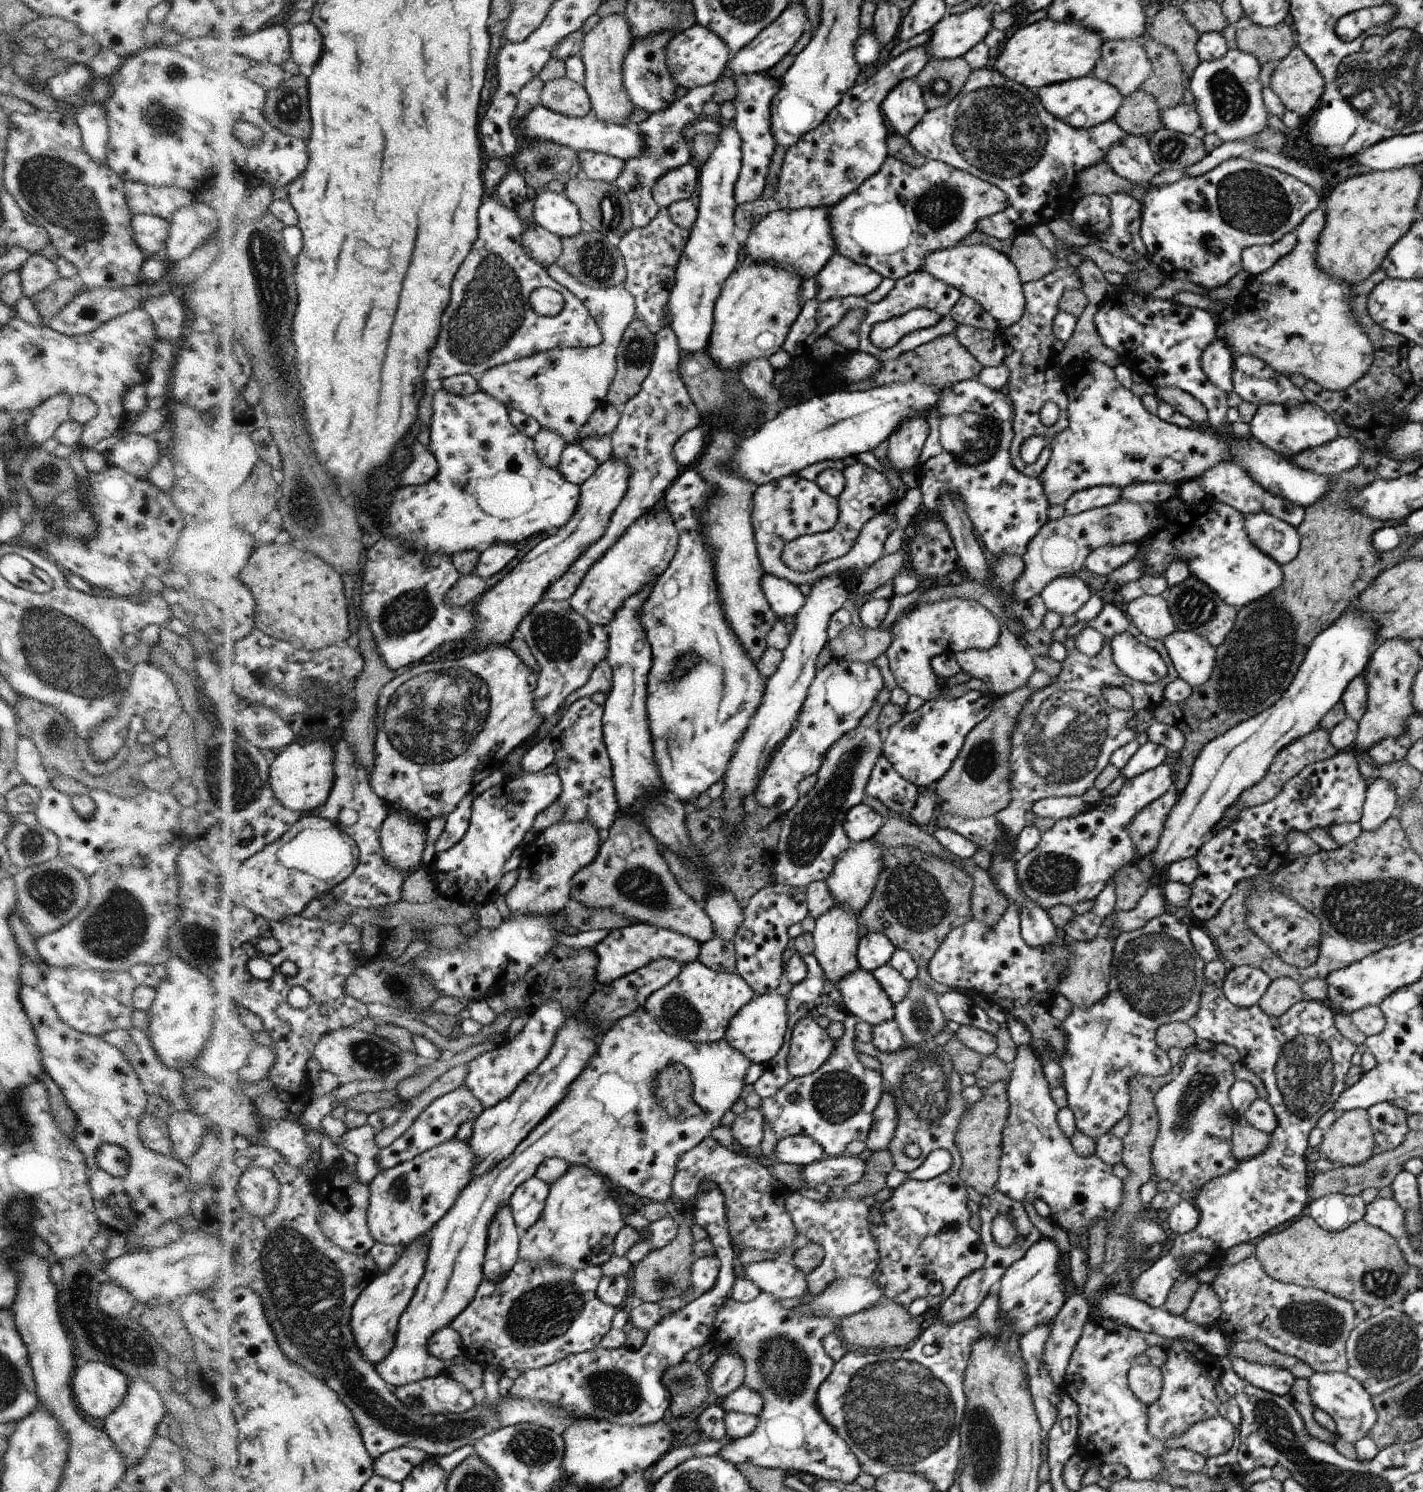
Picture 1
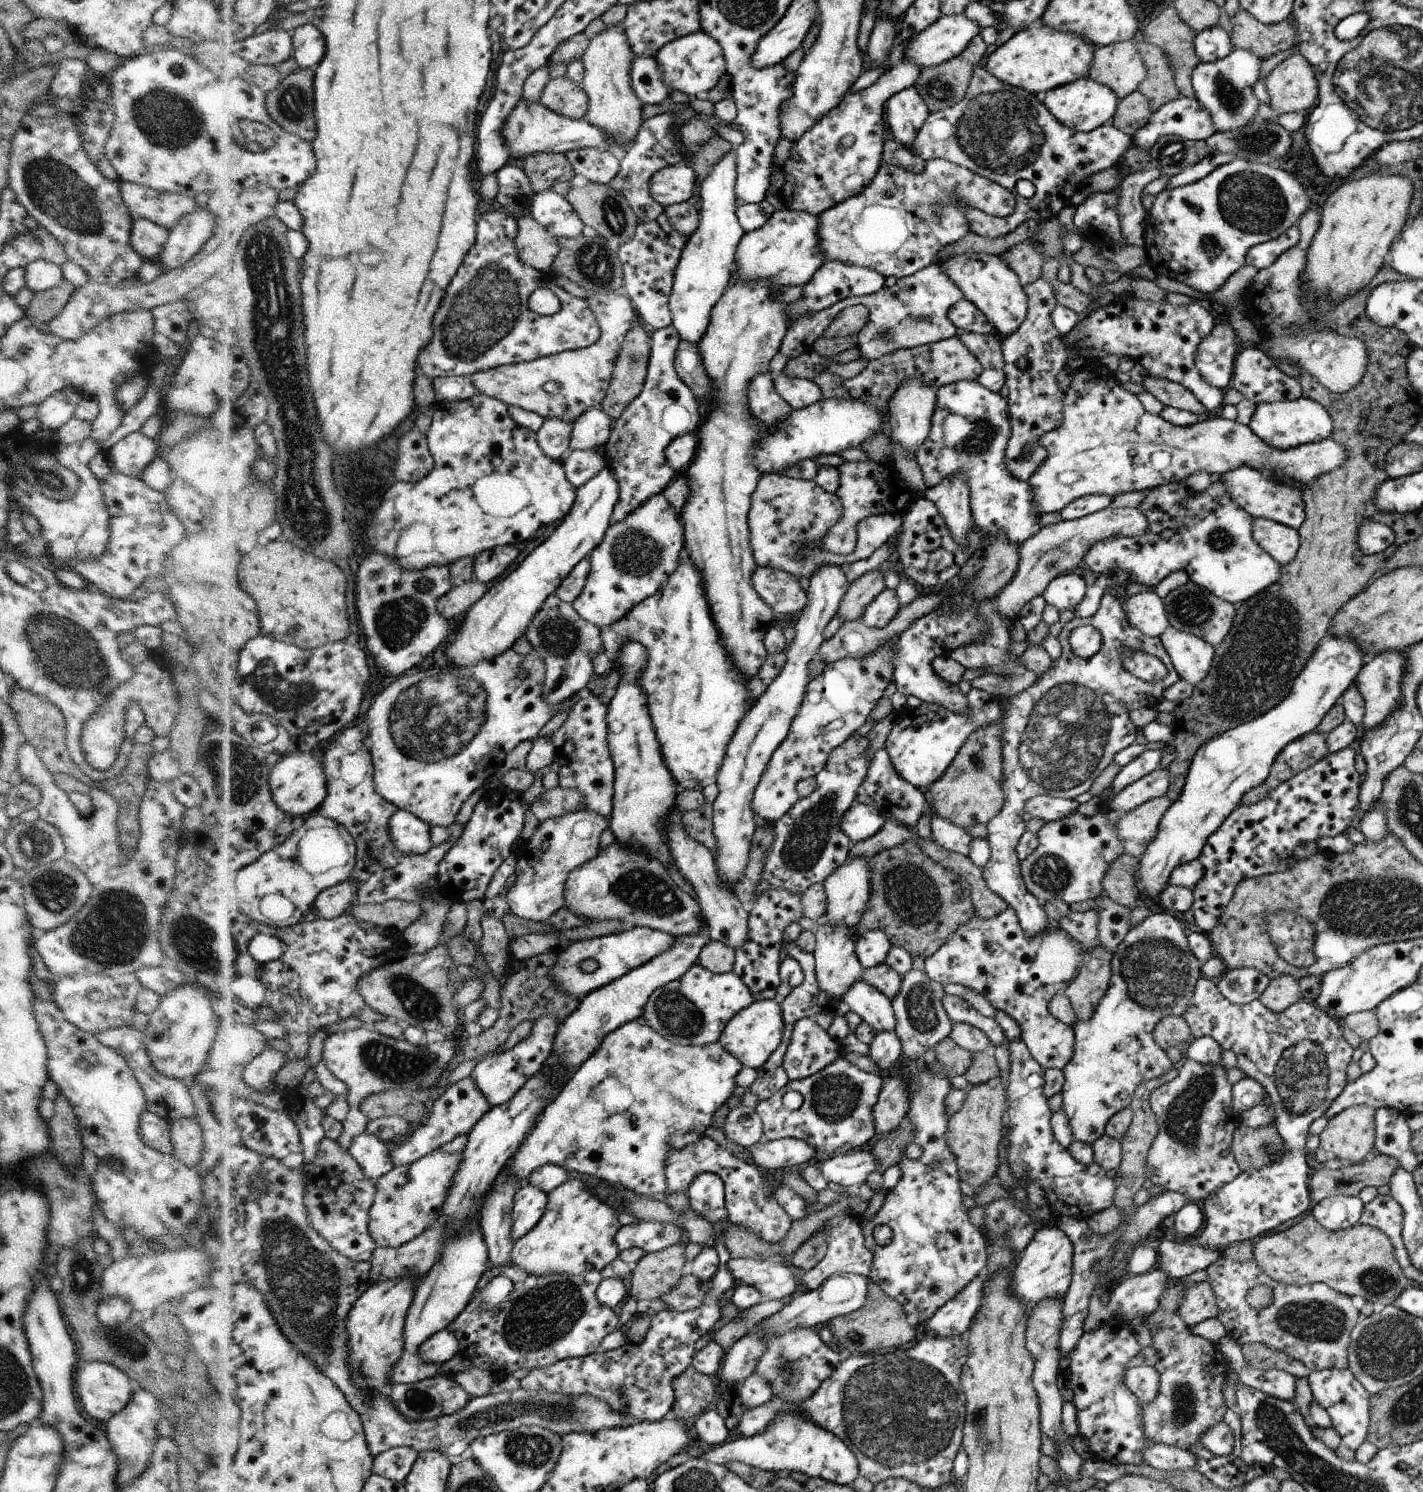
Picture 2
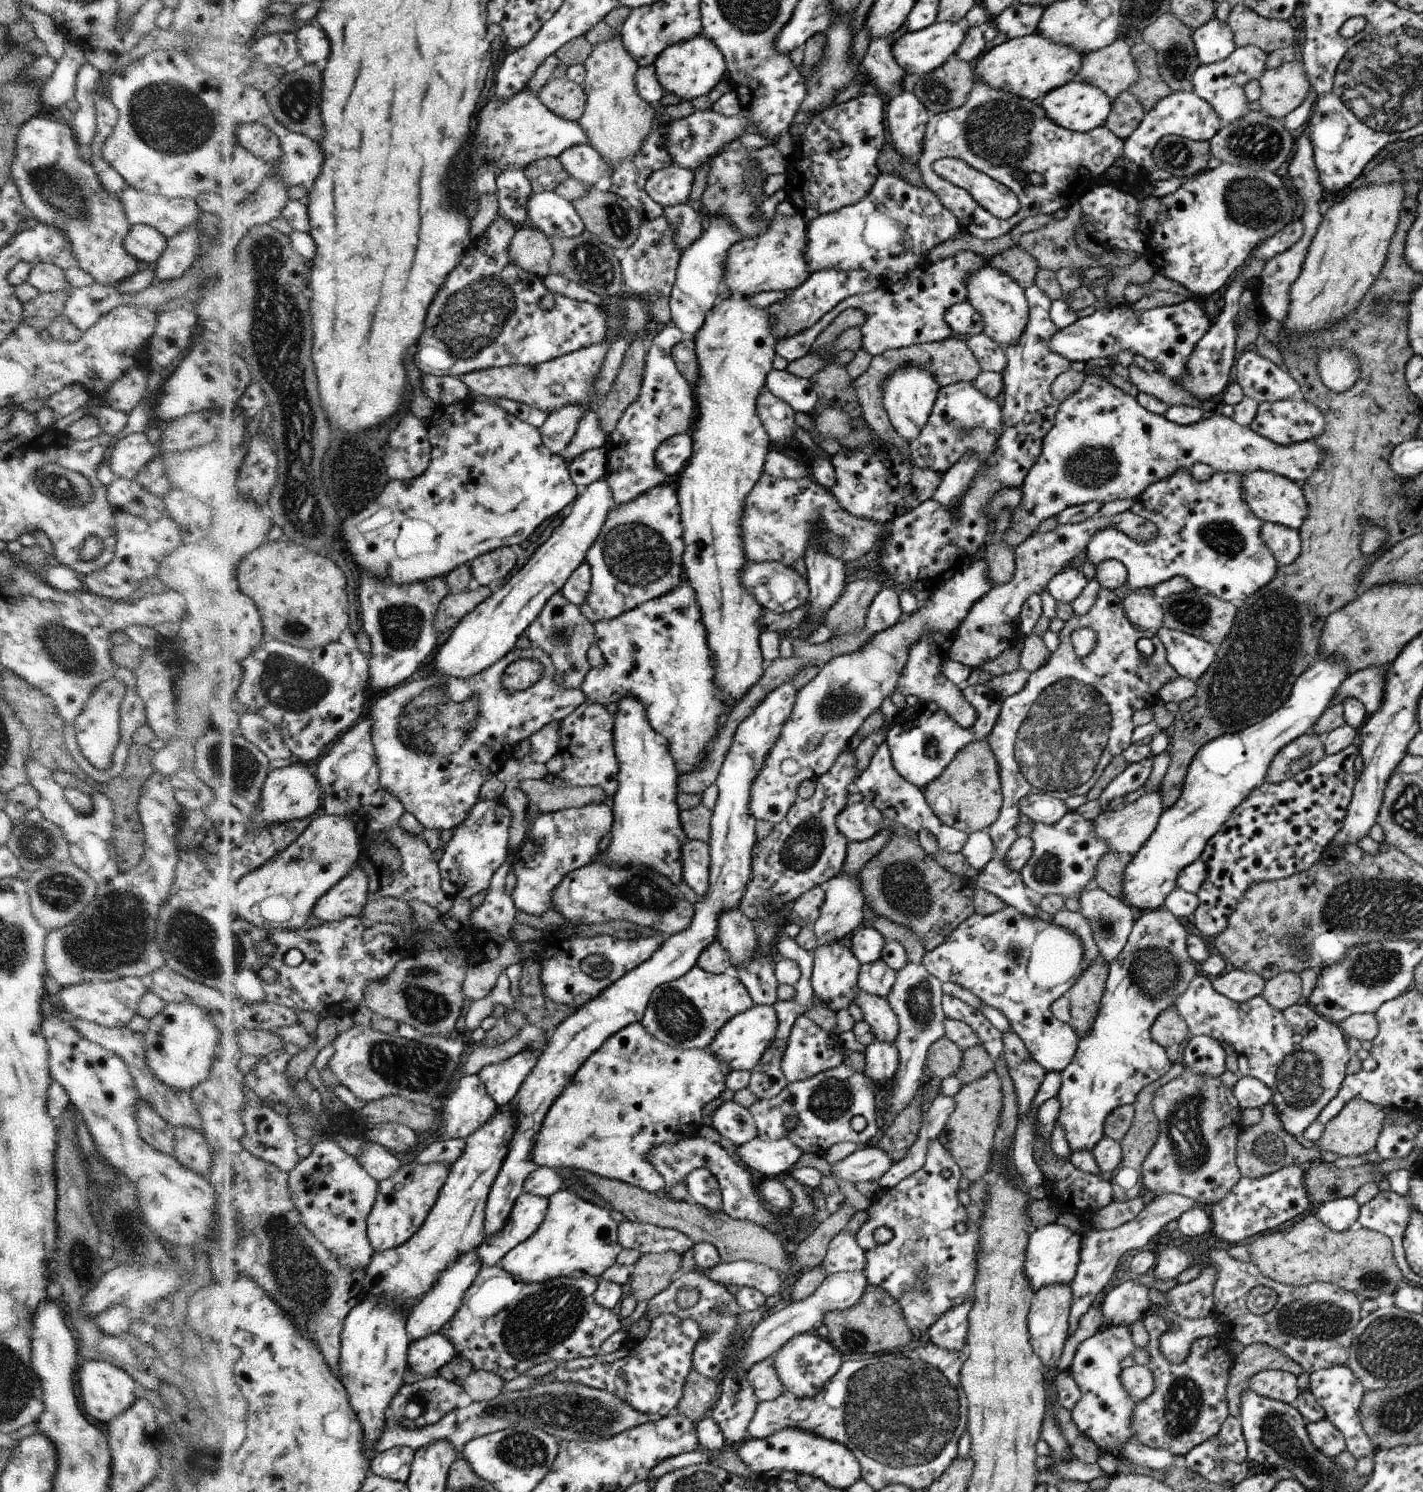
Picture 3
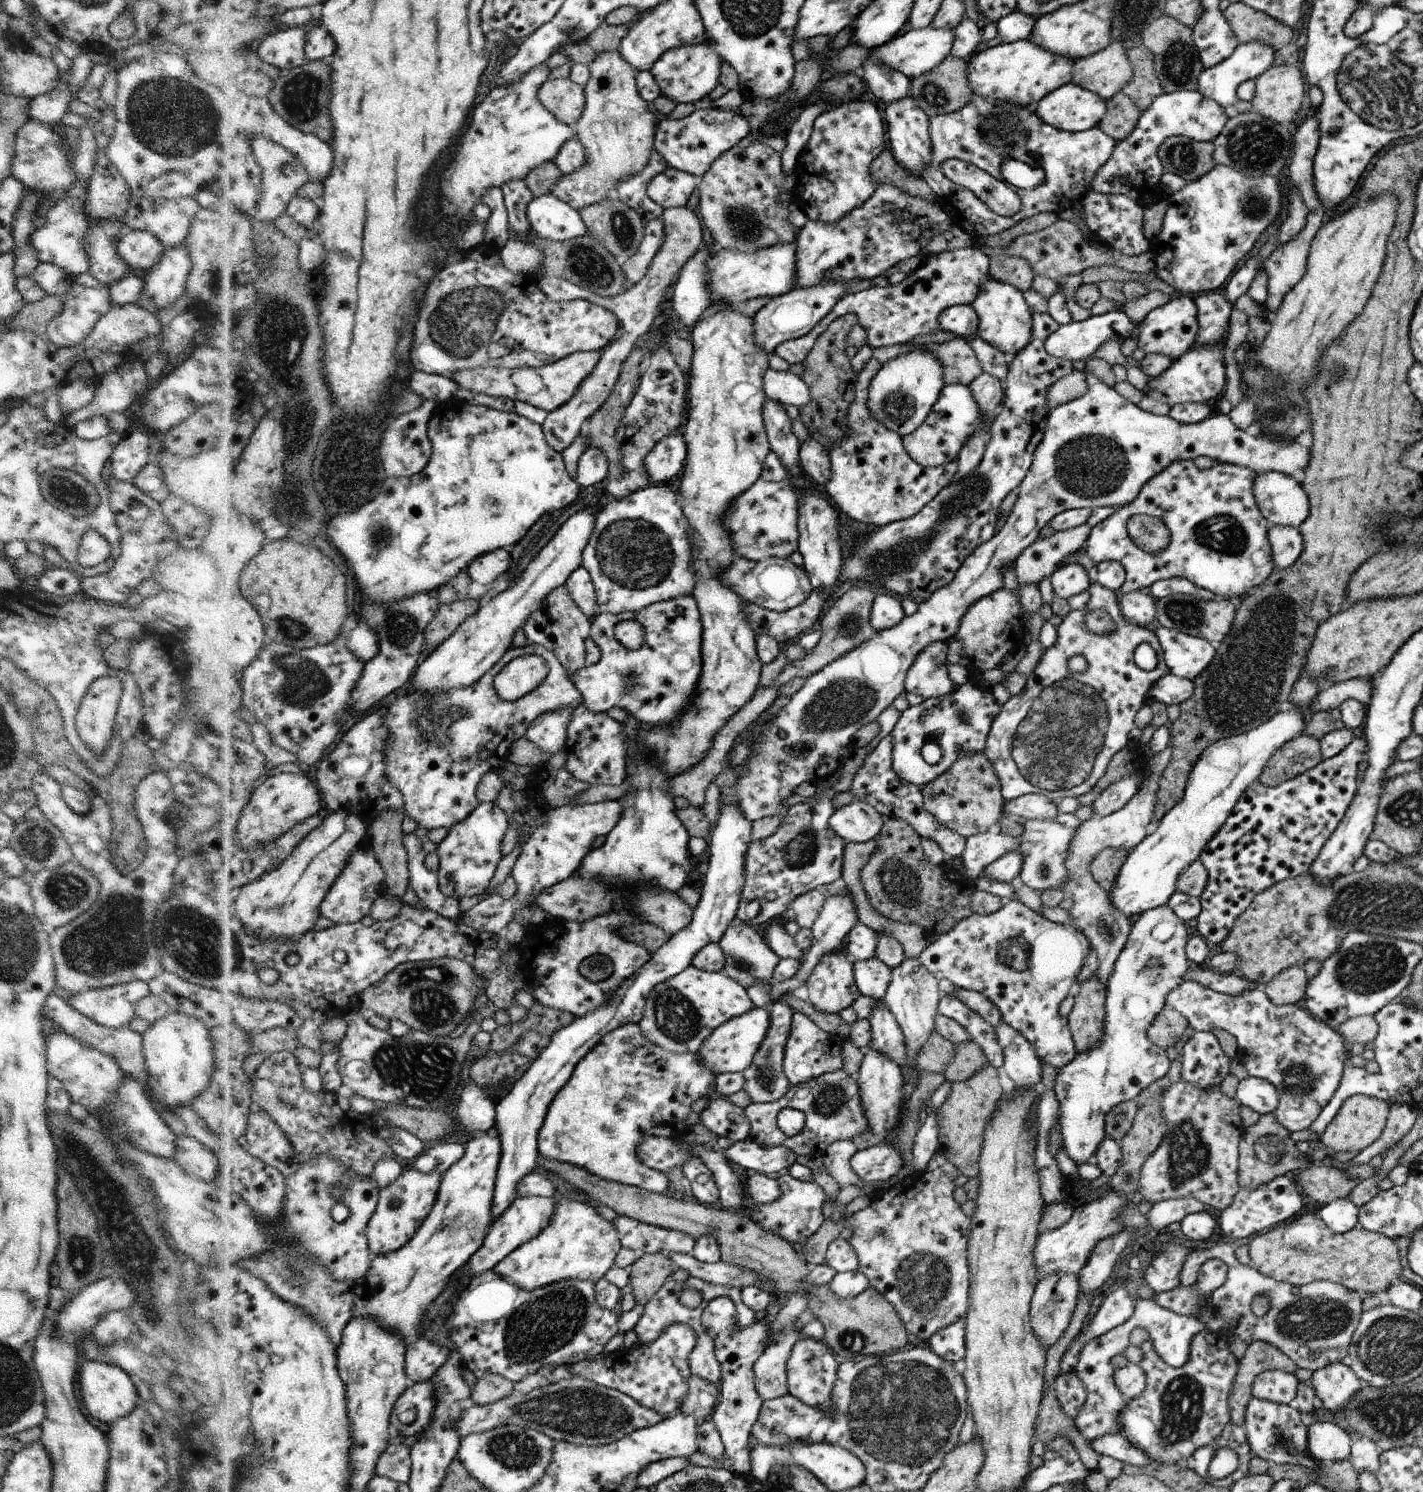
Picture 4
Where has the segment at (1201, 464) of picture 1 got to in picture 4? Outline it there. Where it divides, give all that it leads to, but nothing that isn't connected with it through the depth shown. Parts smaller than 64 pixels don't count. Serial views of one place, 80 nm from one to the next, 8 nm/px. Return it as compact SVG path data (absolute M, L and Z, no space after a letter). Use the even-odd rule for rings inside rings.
M1092 374L1086 375L1086 383L1088 390L1084 396L1050 411L1045 437L1033 454L1033 465L1016 492L1016 504L998 534L990 538L990 542L978 546L966 558L950 585L942 586L929 601L919 602L918 610L912 616L905 616L900 624L893 628L875 632L875 636L870 640L862 642L854 650L836 658L822 670L806 678L804 686L790 698L790 702L780 710L780 714L772 722L766 722L762 726L760 736L752 744L752 754L748 756L744 770L738 774L736 770L724 768L722 774L716 778L715 783L721 791L721 804L740 804L744 818L754 823L766 816L784 814L786 806L783 801L792 796L794 788L798 788L802 782L818 785L839 772L840 764L852 754L852 750L846 746L854 732L870 724L872 720L877 720L898 696L905 694L906 674L909 673L910 666L914 665L918 652L925 650L932 642L945 643L956 635L958 626L970 606L1003 588L1002 572L1006 568L1013 568L1016 558L1022 555L1022 550L1034 544L1041 531L1058 514L1071 509L1097 509L1104 506L1122 508L1130 505L1139 496L1146 482L1150 482L1154 476L1158 476L1162 470L1178 460L1194 461L1199 456L1207 456L1215 463L1244 466L1254 472L1276 471L1290 476L1297 469L1306 470L1306 466L1310 464L1310 448L1304 448L1294 441L1283 444L1272 442L1270 437L1259 435L1253 430L1240 430L1237 424L1223 413L1210 416L1201 422L1182 424L1169 415L1154 415L1142 410L1139 404L1124 400L1114 388L1106 386Z

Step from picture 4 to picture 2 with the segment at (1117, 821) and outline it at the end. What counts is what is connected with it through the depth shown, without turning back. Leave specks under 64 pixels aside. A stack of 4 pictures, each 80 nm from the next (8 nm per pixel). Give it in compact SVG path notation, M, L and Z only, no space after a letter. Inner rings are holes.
M1166 796L1154 798L1130 810L1114 824L1127 854L1138 860L1142 858L1142 854L1158 834L1162 816L1172 804L1172 800ZM1106 894L1100 895L1093 902L1093 910L1098 912L1098 939L1110 953L1114 953L1120 946L1124 936L1130 932L1131 908L1120 906Z

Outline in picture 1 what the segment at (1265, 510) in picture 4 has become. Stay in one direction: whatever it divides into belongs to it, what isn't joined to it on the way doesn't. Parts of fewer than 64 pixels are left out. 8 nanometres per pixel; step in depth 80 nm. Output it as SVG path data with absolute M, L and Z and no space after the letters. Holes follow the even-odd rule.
M1224 461L1217 464L1213 466L1213 469L1208 469L1204 474L1193 480L1199 480L1206 495L1210 494L1216 499L1221 499L1222 502L1242 511L1245 515L1265 512L1291 524L1294 528L1300 526L1305 518L1305 507L1298 506L1297 503L1290 502L1290 499L1282 498L1281 495L1275 495L1266 490L1261 483L1256 482L1246 470L1234 461Z

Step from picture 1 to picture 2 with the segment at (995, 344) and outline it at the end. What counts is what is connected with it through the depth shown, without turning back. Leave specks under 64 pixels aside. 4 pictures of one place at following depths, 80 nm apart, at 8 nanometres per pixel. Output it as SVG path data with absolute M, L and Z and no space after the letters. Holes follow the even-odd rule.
M960 332L962 342L976 356L985 369L1003 370L1004 358L1001 352L1001 341L994 333L977 334Z

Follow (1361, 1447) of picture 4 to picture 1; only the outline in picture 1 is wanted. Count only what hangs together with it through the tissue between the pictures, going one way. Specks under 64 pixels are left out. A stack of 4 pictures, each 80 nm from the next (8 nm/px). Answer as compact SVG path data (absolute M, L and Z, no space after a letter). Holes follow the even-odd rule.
M1330 1371L1314 1373L1310 1376L1309 1393L1314 1406L1327 1412L1337 1426L1336 1435L1353 1445L1367 1436L1377 1422L1377 1409L1373 1405L1372 1394L1362 1382L1347 1372Z

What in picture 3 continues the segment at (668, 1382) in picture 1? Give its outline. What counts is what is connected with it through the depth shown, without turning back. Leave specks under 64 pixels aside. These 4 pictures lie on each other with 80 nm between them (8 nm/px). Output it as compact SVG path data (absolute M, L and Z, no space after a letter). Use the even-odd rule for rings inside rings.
M691 1369L682 1388L678 1412L697 1424L704 1418L703 1415L716 1405L720 1394L719 1380L704 1377Z

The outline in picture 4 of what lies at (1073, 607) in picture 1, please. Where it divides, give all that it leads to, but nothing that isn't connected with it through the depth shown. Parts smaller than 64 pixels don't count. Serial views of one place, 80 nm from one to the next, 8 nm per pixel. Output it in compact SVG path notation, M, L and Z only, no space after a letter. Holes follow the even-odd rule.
M1077 563L1058 567L1050 577L1050 582L1054 594L1058 598L1068 600L1085 592L1091 586L1092 579L1092 574Z

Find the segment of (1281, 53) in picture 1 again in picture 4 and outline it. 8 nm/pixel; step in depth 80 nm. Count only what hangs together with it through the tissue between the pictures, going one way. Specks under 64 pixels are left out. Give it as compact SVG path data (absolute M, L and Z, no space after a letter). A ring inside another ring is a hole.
M1242 1L1230 4L1224 14L1240 44L1260 42L1278 50L1293 39L1290 26L1278 22L1266 12L1254 10Z

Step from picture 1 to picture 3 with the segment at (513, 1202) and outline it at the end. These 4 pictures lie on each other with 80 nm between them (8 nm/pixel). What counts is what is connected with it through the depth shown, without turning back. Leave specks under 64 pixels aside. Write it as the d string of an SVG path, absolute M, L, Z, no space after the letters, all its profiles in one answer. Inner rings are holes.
M528 1192L520 1194L514 1202L506 1226L498 1234L487 1238L485 1244L478 1248L482 1265L492 1267L501 1263L506 1252L513 1250L537 1233L547 1213L549 1213L548 1197Z

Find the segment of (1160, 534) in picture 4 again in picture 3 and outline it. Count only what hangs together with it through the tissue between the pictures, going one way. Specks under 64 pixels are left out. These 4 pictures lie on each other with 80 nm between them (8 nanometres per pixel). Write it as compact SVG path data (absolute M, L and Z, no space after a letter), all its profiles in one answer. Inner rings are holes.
M1125 511L1112 516L1094 514L1086 521L1077 524L1058 524L1052 532L1046 534L1037 532L1033 537L1026 538L1026 541L1015 549L1014 577L1006 585L993 587L973 606L968 617L957 629L957 638L947 658L975 670L979 669L986 660L995 660L1006 648L1014 646L1016 638L1020 638L1020 632L1014 630L1014 625L1020 617L1022 604L1032 594L1042 594L1044 588L1048 587L1049 581L1062 572L1064 566L1066 567L1075 557L1082 554L1082 551L1085 552L1088 542L1104 528L1116 528L1129 538L1137 539L1138 542L1148 542L1155 534L1156 526L1134 512Z

